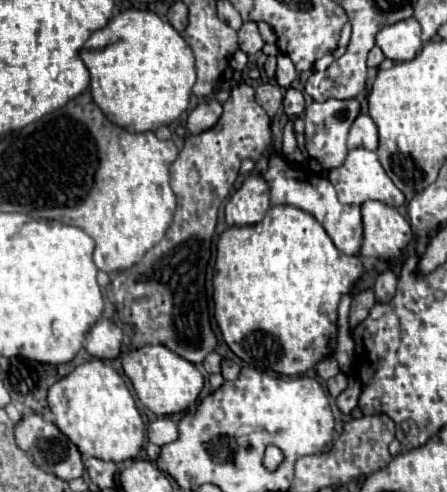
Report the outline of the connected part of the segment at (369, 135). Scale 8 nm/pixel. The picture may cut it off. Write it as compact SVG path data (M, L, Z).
M359 115L357 121L353 121L353 125L349 129L347 147L349 149L365 147L371 151L377 149L377 125L373 123L373 119L369 115Z

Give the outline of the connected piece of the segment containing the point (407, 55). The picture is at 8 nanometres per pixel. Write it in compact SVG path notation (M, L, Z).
M413 17L387 25L377 33L377 45L391 61L411 61L421 49L421 25Z

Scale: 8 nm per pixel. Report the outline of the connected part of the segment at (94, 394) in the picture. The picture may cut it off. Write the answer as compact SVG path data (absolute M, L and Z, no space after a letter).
M93 359L77 365L67 377L49 387L47 403L55 415L55 425L79 447L83 457L119 463L139 455L145 441L145 425L125 381L105 361Z

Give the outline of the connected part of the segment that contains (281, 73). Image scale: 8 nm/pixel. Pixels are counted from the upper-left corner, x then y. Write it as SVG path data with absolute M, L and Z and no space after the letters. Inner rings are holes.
M279 53L277 55L277 75L275 75L275 81L279 83L279 87L287 89L287 87L291 87L295 77L297 77L297 71L295 71L293 61L287 55Z

